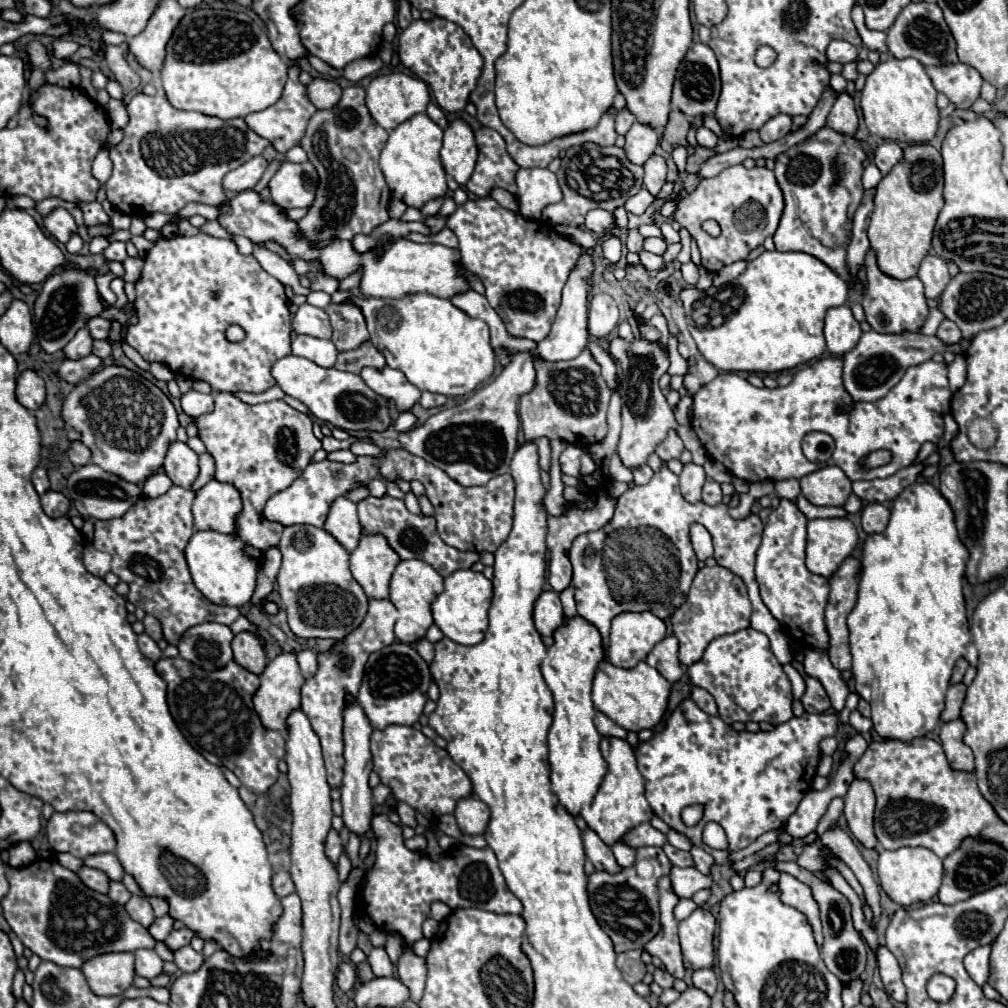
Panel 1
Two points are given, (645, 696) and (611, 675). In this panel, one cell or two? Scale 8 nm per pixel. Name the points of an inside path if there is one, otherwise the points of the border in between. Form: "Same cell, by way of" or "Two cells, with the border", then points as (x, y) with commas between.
Same cell, by way of (627, 688)

